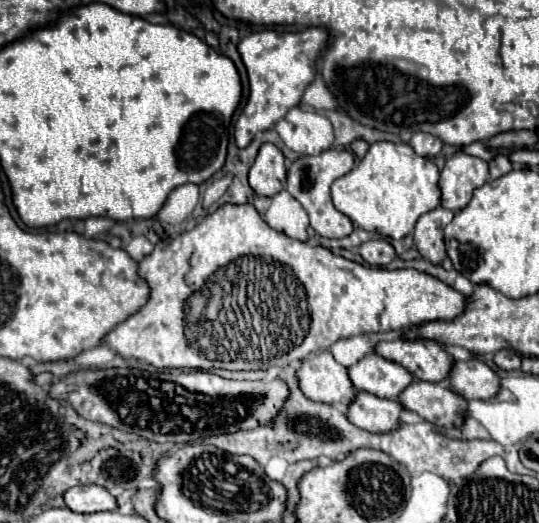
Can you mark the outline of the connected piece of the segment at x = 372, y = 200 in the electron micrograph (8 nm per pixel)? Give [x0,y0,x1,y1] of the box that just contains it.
[332,131,444,239]

